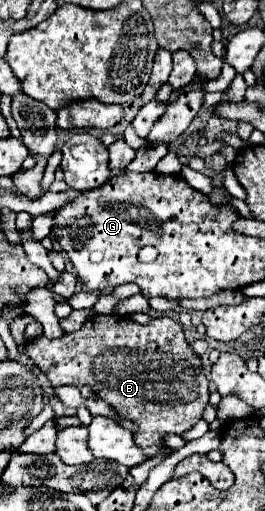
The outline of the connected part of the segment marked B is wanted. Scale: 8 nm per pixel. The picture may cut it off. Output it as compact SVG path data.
M94 314L84 322L78 332L64 334L56 340L50 340L46 336L30 340L24 348L24 354L40 366L52 388L64 384L78 388L90 386L98 398L110 404L122 418L128 418L138 426L133 434L135 444L146 450L146 454L150 456L156 456L162 450L162 436L182 434L190 430L202 418L202 412L208 406L208 378L204 376L200 356L192 352L184 338L182 326L172 318L156 318L148 324L136 324L128 318L118 318L114 314Z

